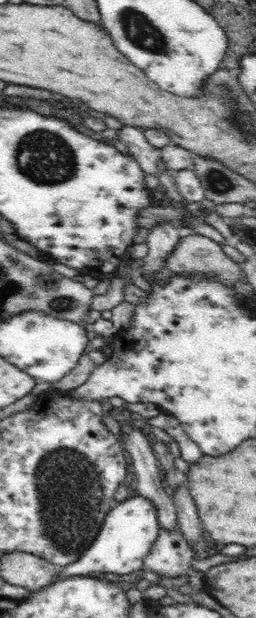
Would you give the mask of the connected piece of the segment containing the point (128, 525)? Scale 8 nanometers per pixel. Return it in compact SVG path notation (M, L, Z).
M132 495L122 503L116 503L112 511L106 515L104 525L96 541L70 565L66 565L60 575L62 577L86 577L86 573L106 573L106 575L122 575L130 577L134 571L144 567L144 559L150 555L152 545L160 533L160 521L156 507L150 499L140 495Z

